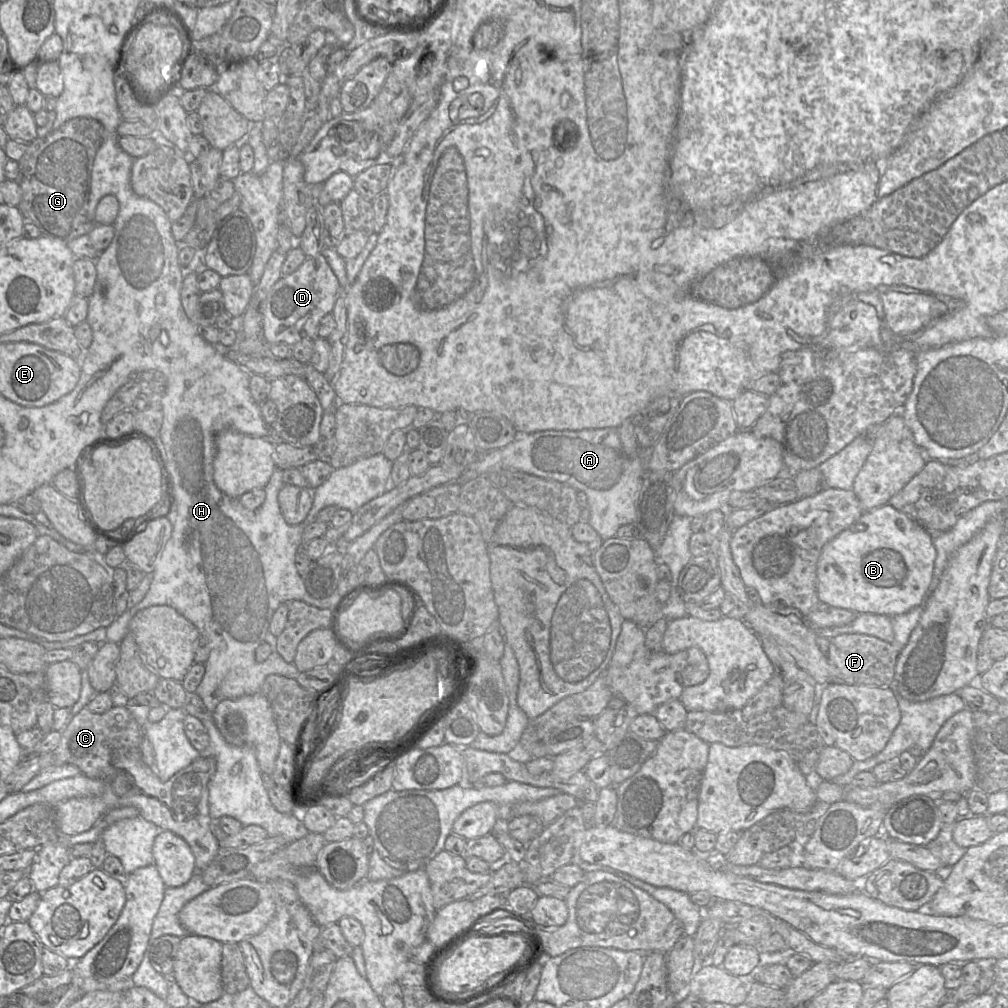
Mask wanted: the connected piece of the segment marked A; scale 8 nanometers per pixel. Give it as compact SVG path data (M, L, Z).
M615 427L583 430L546 430L528 435L519 435L513 442L502 448L481 453L479 458L463 471L457 482L463 484L470 479L503 469L521 471L544 479L562 482L586 494L590 509L588 523L605 541L615 537L621 526L636 523L637 500L647 474L646 463L650 449L652 447L641 448L638 456L627 456L620 441L618 428Z

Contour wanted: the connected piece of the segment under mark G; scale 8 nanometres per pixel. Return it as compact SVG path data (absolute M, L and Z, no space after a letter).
M75 117L27 143L24 155L17 161L17 182L22 189L22 199L17 207L25 221L41 231L41 236L68 243L76 237L88 235L95 227L95 221L88 218L88 204L94 159L104 141L105 128L100 121L93 117Z

